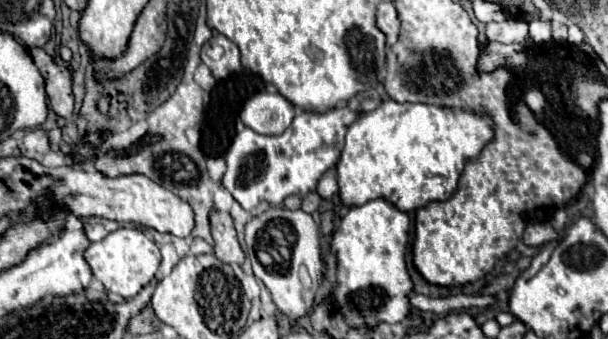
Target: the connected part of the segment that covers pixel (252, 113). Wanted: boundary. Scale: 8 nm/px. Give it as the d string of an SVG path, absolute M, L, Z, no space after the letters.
M256 93L242 107L240 119L262 135L280 135L294 119L294 105L280 93Z

